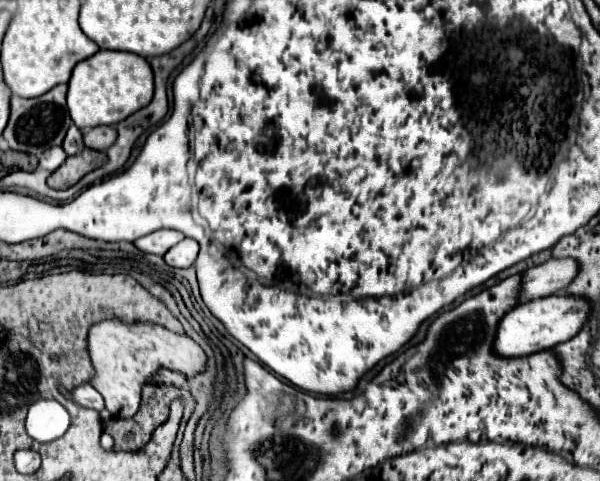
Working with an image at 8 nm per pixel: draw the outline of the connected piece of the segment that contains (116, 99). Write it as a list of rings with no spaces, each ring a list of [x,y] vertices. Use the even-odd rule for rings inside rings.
[[[98,51],[80,61],[68,83],[68,111],[76,127],[92,129],[98,125],[116,125],[146,107],[152,101],[154,75],[152,67],[140,55],[124,51]]]

